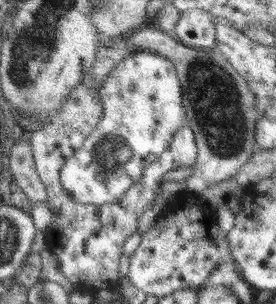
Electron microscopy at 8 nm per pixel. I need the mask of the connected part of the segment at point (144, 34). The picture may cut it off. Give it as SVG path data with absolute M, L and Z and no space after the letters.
M150 24L136 29L122 41L130 43L138 51L159 54L175 66L183 90L187 124L193 130L198 148L197 160L191 166L192 176L185 181L188 190L200 194L210 184L233 178L257 152L255 126L259 118L255 107L256 97L244 78L218 49L197 50L196 47L187 47L173 38L171 33L165 33Z

